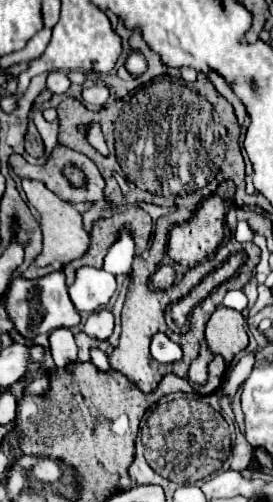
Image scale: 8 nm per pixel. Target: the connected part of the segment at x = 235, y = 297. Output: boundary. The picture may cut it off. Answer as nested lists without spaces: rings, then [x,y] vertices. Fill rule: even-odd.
[[[228,291],[222,305],[228,305],[230,309],[236,309],[236,311],[244,311],[248,307],[248,299],[244,291]]]

